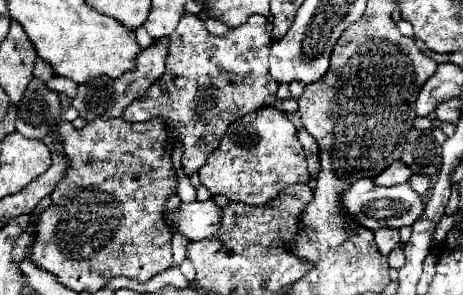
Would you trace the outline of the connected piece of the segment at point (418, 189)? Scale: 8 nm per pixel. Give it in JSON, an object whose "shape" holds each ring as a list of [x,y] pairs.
{"shape":[[[414,174],[414,176],[410,178],[410,186],[412,186],[412,190],[414,190],[418,196],[422,196],[422,194],[430,188],[430,178],[428,178],[428,176],[420,176],[420,174]]]}

